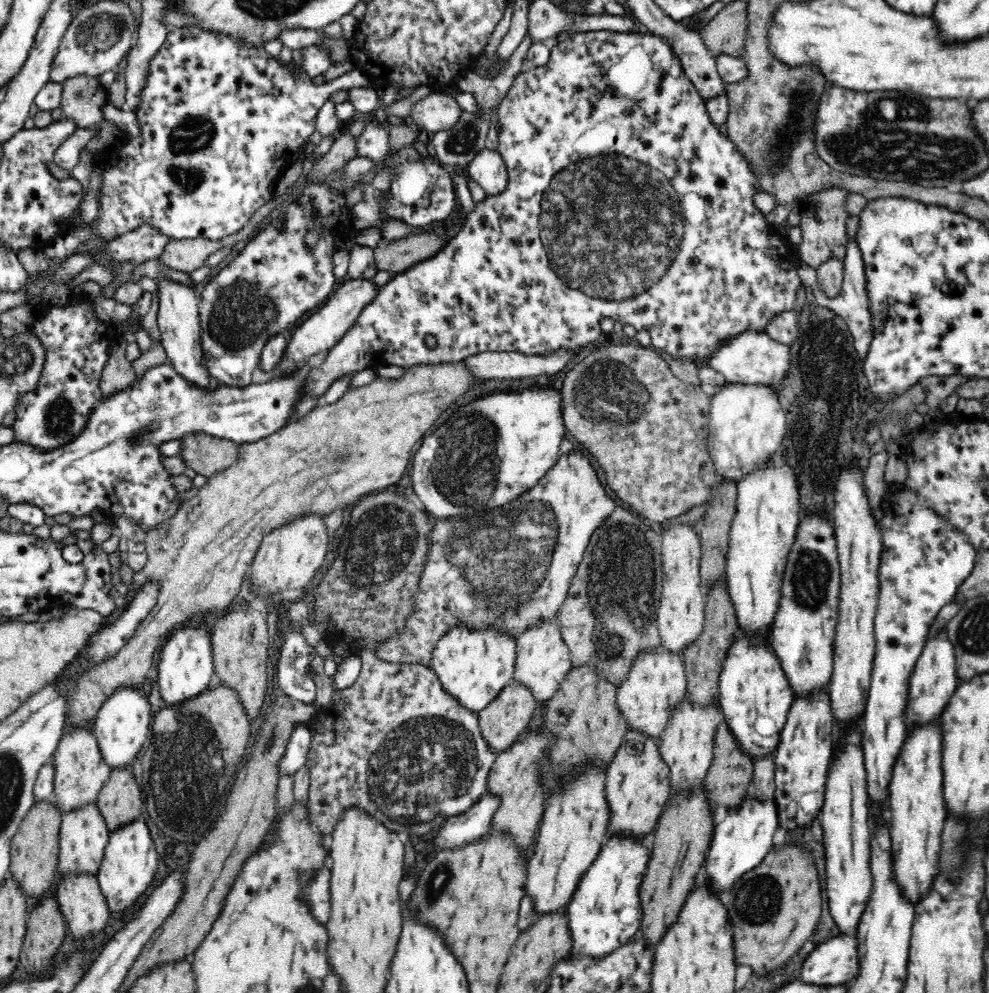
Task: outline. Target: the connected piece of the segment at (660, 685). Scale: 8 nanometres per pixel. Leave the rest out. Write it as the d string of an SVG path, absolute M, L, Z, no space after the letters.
M667 648L640 650L628 670L628 674L617 687L617 705L627 718L632 730L641 730L660 741L660 734L668 724L668 718L678 700L687 694L687 676L682 651L672 652Z

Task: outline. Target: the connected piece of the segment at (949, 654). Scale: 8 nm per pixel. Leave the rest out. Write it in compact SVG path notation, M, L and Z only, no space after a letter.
M946 626L936 630L934 636L929 636L925 647L921 652L917 665L910 677L909 697L906 709L906 724L912 728L912 724L928 722L938 718L944 712L952 694L961 683L957 678L957 664L953 642L950 642Z

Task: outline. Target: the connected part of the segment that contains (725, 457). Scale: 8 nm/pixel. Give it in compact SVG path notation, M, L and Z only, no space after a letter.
M732 382L715 388L709 409L707 447L717 474L726 481L736 483L758 466L762 466L768 456L781 449L785 428L785 411L776 388Z

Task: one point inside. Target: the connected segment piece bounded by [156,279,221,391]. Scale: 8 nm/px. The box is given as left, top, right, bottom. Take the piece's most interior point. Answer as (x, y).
(178, 321)

